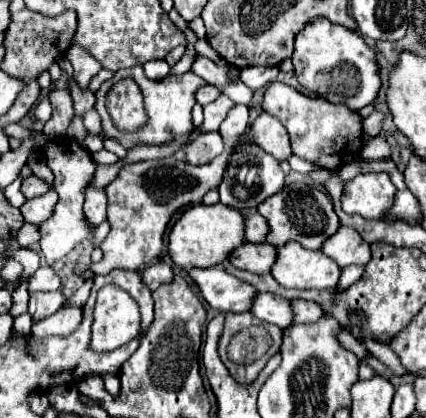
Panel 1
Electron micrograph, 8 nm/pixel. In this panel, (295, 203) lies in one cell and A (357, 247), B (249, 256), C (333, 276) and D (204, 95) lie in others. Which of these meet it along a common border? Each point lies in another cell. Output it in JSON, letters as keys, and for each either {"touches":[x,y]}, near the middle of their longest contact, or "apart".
{"A":{"touches":[330,236]},"B":{"touches":[272,244]},"C":{"touches":[299,244]},"D":"apart"}

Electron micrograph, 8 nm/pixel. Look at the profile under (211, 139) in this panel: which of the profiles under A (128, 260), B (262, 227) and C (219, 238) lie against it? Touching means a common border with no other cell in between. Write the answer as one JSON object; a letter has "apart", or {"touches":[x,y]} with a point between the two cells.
{"A":{"touches":[209,161]},"B":"apart","C":"apart"}

